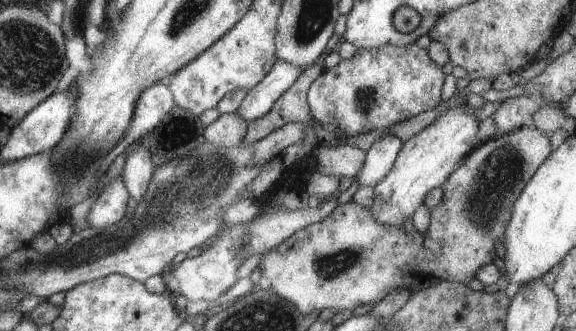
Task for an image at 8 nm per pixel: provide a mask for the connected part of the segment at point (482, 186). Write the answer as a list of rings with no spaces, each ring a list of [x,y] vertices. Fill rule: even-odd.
[[[524,126],[507,134],[498,134],[475,147],[464,165],[448,177],[443,184],[443,201],[439,207],[430,210],[430,224],[425,231],[416,230],[410,234],[404,227],[384,227],[376,221],[372,209],[352,199],[336,206],[322,221],[297,231],[280,245],[270,248],[258,263],[258,271],[270,283],[271,291],[292,303],[304,315],[322,309],[354,311],[356,307],[380,304],[384,297],[398,289],[413,293],[444,280],[467,286],[483,265],[495,263],[494,241],[498,237],[500,241],[504,239],[516,199],[551,153],[548,137],[536,127]]]

